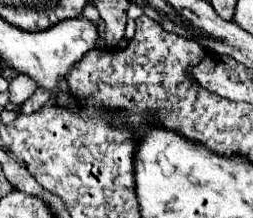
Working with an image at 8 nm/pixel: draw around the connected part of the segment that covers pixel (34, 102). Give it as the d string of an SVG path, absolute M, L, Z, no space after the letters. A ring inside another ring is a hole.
M38 89L36 93L32 95L28 100L26 100L19 109L19 114L30 115L32 113L36 113L38 109L42 109L44 107L44 103L48 101L50 97L48 97L48 91L44 93L42 89Z

